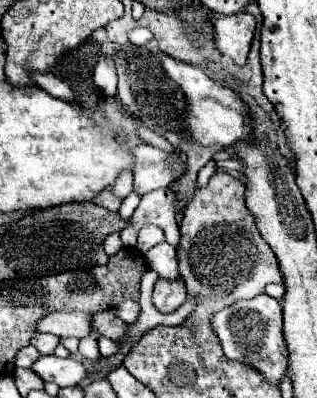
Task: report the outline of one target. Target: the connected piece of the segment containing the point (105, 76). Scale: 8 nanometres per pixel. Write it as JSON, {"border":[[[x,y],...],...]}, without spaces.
{"border":[[[100,60],[94,70],[94,82],[98,89],[106,96],[116,96],[118,77],[112,64],[106,60]]]}

